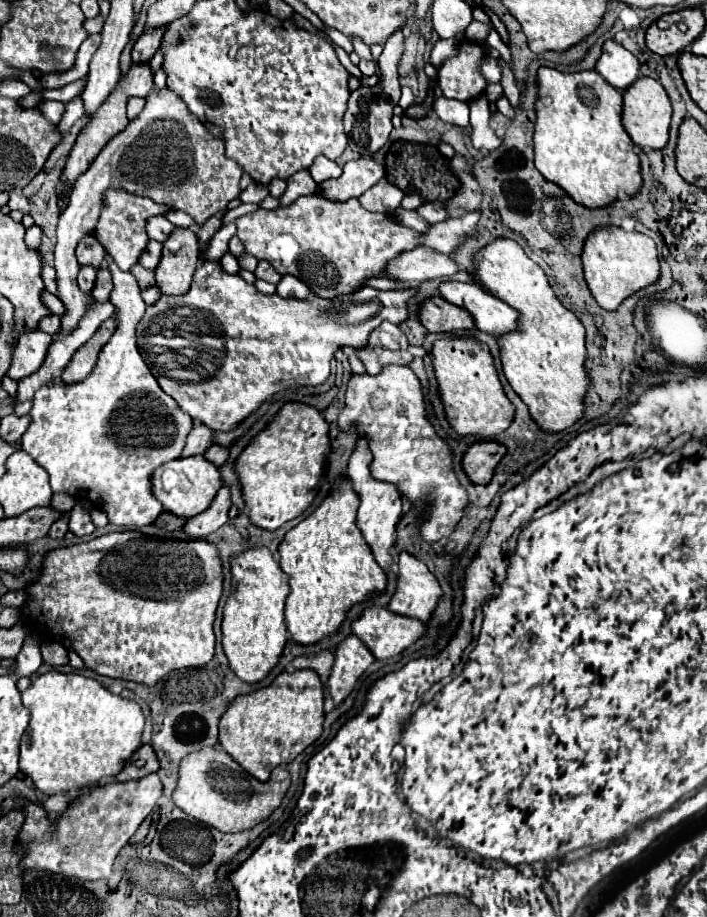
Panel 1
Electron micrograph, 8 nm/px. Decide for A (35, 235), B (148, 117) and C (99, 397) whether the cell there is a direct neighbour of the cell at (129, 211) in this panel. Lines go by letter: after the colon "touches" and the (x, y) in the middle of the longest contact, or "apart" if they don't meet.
A: apart
B: touches (130, 193)
C: touches (115, 262)

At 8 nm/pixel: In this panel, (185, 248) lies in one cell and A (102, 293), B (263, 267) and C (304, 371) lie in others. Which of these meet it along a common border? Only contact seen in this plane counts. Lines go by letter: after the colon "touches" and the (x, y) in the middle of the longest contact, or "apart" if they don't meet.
A: apart
B: apart
C: touches (188, 288)

